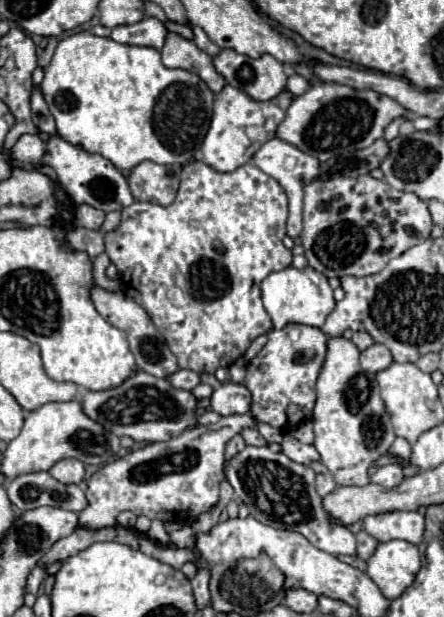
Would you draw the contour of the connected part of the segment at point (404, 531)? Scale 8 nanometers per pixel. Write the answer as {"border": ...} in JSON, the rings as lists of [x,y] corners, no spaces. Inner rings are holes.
{"border":[[[385,512],[363,518],[363,530],[379,542],[395,538],[419,544],[425,532],[425,518],[421,512]]]}

